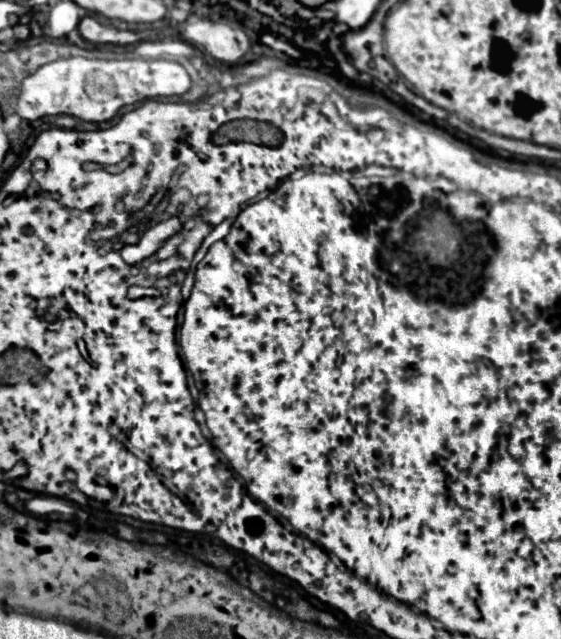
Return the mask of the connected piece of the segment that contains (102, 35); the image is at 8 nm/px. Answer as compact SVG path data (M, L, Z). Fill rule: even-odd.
M85 16L81 22L79 22L79 34L93 42L93 44L109 44L109 42L115 42L115 36L117 36L117 30L113 26L105 26L101 24L97 18L93 16Z

